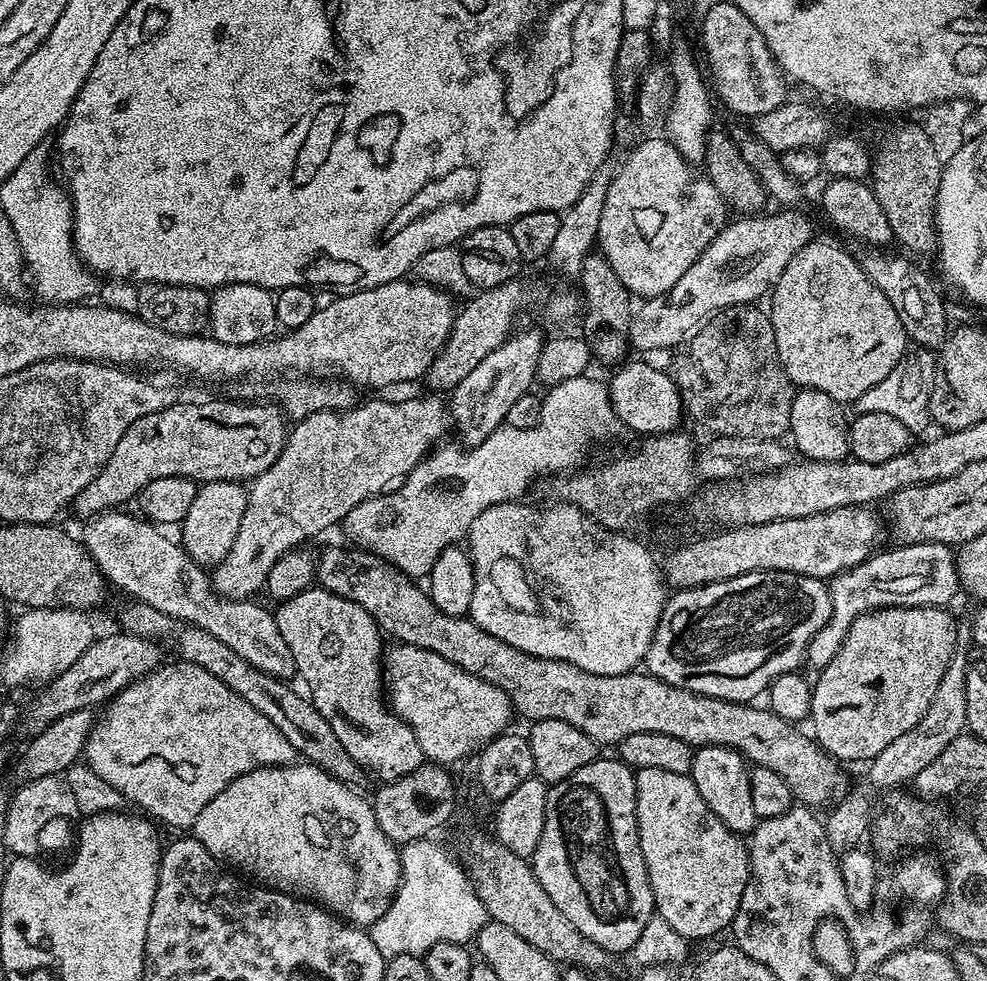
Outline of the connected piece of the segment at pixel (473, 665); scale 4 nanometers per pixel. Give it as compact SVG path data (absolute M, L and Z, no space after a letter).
M344 548L326 549L316 560L316 580L319 587L362 606L362 610L366 610L376 619L376 625L380 627L381 633L388 635L389 632L394 638L393 641L430 650L446 658L446 662L454 662L454 666L498 686L510 698L513 709L519 715L521 712L528 722L537 720L570 722L570 726L582 730L582 734L586 734L600 746L619 745L620 740L630 738L630 734L674 734L674 738L682 738L682 742L692 745L693 749L706 748L709 744L733 748L755 767L774 770L774 774L778 774L778 778L782 778L782 782L790 786L793 797L804 806L826 803L840 784L841 765L829 756L811 735L803 736L796 729L799 727L778 718L778 714L774 714L767 707L755 708L757 705L752 702L699 696L670 686L640 670L633 670L622 676L599 676L590 674L570 662L547 660L541 656L526 654L502 642L502 638L494 638L494 634L479 628L468 616L442 614L442 610L434 606L427 591L421 585L420 588L416 585L419 583L413 582L380 557L371 554L356 555L360 556L351 556Z

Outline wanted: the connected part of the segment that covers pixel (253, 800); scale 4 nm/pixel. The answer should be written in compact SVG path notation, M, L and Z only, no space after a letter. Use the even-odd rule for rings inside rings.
M297 762L283 768L256 768L252 772L247 772L244 776L239 776L234 782L230 782L230 786L226 786L226 790L222 790L222 794L218 794L209 802L206 810L202 810L202 814L198 814L194 835L197 840L202 842L202 846L206 846L206 850L210 850L210 854L215 856L217 860L221 862L233 860L238 867L245 868L249 872L249 874L247 873L249 877L263 882L267 887L295 894L300 898L311 898L315 903L323 906L327 911L339 916L341 920L353 926L376 924L392 905L392 897L395 896L400 885L400 853L397 845L388 840L386 834L382 834L382 830L376 821L373 805L369 801L367 804L356 793L356 790L353 790L349 785L334 779L327 772L307 762Z

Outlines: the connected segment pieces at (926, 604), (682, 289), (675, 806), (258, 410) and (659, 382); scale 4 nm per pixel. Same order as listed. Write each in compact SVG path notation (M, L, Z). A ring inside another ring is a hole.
M902 544L889 552L877 551L858 566L831 577L828 593L832 603L832 618L808 647L807 667L822 670L838 654L844 636L858 617L869 607L877 608L939 608L948 606L956 592L961 591L956 558L947 544Z
M780 210L777 216L764 216L765 214L752 214L747 218L736 218L725 225L712 240L712 245L700 255L698 262L682 274L669 292L660 296L650 296L643 301L644 304L635 309L632 321L628 327L628 342L637 353L660 352L663 348L675 350L685 344L688 339L707 324L717 312L723 312L726 308L733 308L736 304L751 304L759 301L759 296L769 291L786 270L786 266L802 246L809 244L814 238L812 224L803 216L800 210Z
M639 769L636 778L636 821L640 831L642 858L654 890L656 912L662 919L689 942L716 936L720 931L731 929L732 920L738 914L742 894L748 889L752 875L752 861L748 858L748 844L732 832L706 806L698 786L691 775L669 774L666 770Z
M204 400L201 404L181 402L138 418L138 422L131 424L126 434L118 438L118 446L114 446L114 454L110 454L98 478L94 478L94 482L90 482L90 486L86 486L82 494L78 494L74 502L74 512L84 516L83 518L95 518L101 512L119 509L123 500L128 500L131 496L132 499L139 497L140 491L158 478L181 476L197 482L254 481L274 466L288 437L289 429L286 426L284 428L285 413L279 407L276 408L271 408L268 404L235 404L232 400Z
M629 359L615 369L612 380L607 381L608 393L616 411L617 421L624 424L632 432L640 434L663 434L677 431L680 425L680 412L682 416L682 401L676 383L671 375L652 364L647 364L647 359ZM629 363L629 364L628 364Z

